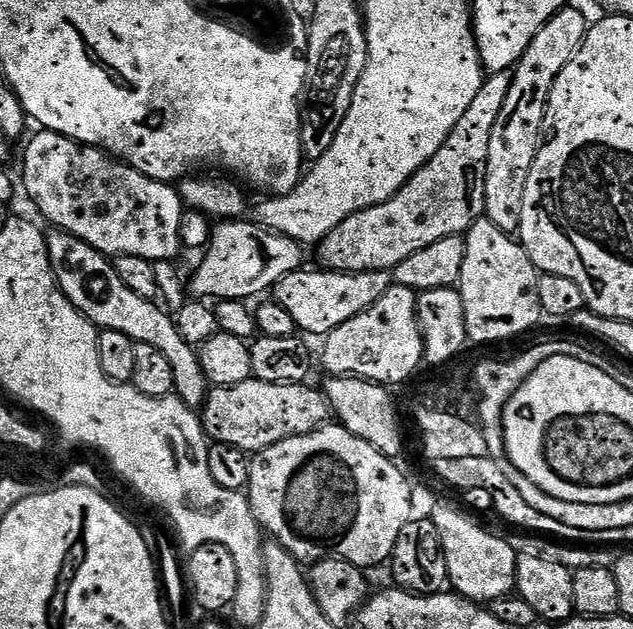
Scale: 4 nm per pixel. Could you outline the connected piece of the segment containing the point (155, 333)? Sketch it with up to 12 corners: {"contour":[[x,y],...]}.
{"contour":[[51,229],[58,287],[89,322],[152,344],[174,394],[206,403],[198,350],[155,299],[136,296],[107,255]]}

